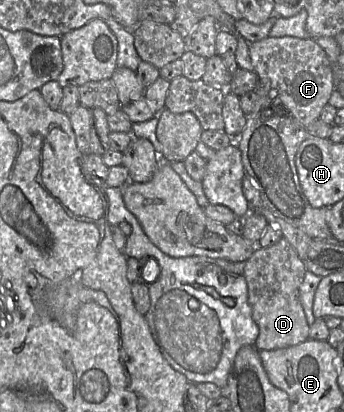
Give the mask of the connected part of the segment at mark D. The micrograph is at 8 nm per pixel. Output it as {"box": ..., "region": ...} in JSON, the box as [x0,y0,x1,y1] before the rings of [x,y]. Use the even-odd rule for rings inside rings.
{"box":[244,237,310,351],"region":[[[284,237],[269,247],[256,246],[253,254],[245,261],[244,276],[248,287],[248,302],[252,308],[252,318],[259,327],[254,346],[259,351],[288,348],[310,339],[310,325],[300,302],[300,286],[306,271],[304,262]]]}

